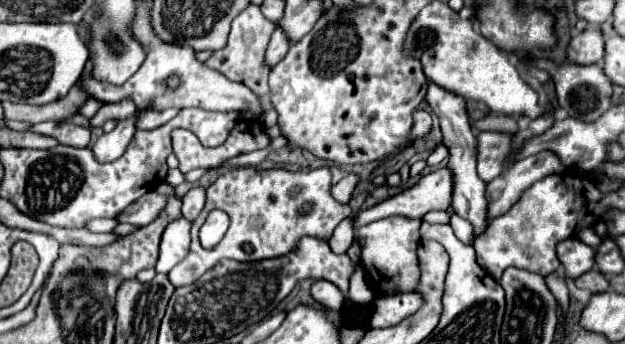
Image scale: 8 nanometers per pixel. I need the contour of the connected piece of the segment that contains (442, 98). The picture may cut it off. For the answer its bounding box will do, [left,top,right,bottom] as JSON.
[426,83,490,237]

